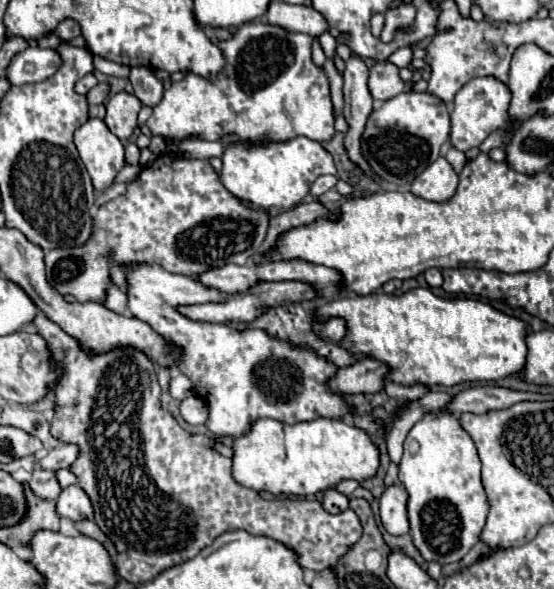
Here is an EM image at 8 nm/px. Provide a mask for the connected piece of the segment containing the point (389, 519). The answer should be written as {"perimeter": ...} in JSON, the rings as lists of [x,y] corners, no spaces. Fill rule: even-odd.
{"perimeter":[[[388,486],[380,498],[382,526],[394,536],[406,534],[410,530],[406,502],[408,502],[408,492],[404,486]]]}

